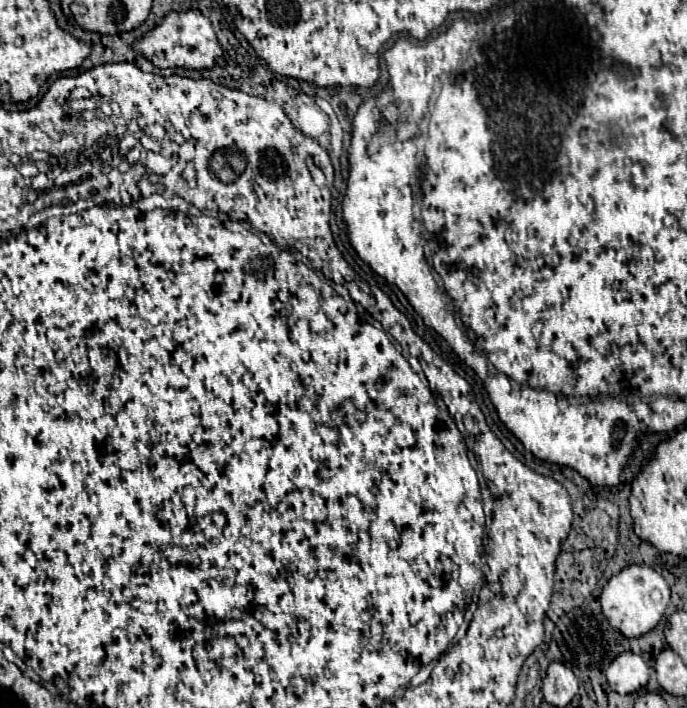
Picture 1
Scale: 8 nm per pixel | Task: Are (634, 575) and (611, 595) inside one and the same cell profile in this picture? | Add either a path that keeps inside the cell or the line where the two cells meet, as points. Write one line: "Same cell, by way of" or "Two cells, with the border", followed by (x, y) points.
Same cell, by way of (626, 588)

